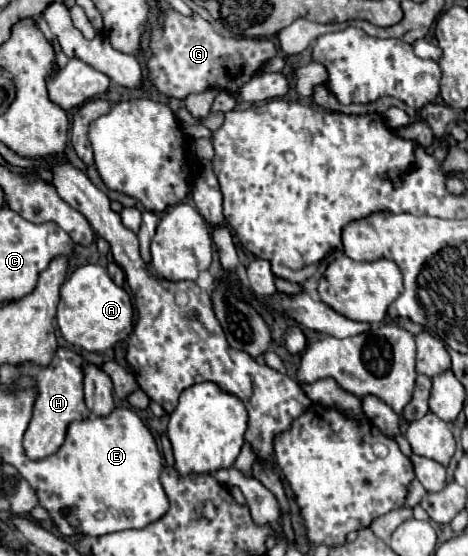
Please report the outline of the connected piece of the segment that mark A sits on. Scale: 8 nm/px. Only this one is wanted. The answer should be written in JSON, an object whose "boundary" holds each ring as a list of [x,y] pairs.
{"boundary":[[[82,265],[78,267],[62,285],[60,289],[60,303],[58,303],[58,329],[62,337],[76,347],[86,351],[106,351],[114,347],[118,341],[124,341],[132,333],[132,299],[130,295],[118,287],[108,271],[100,265]]]}

